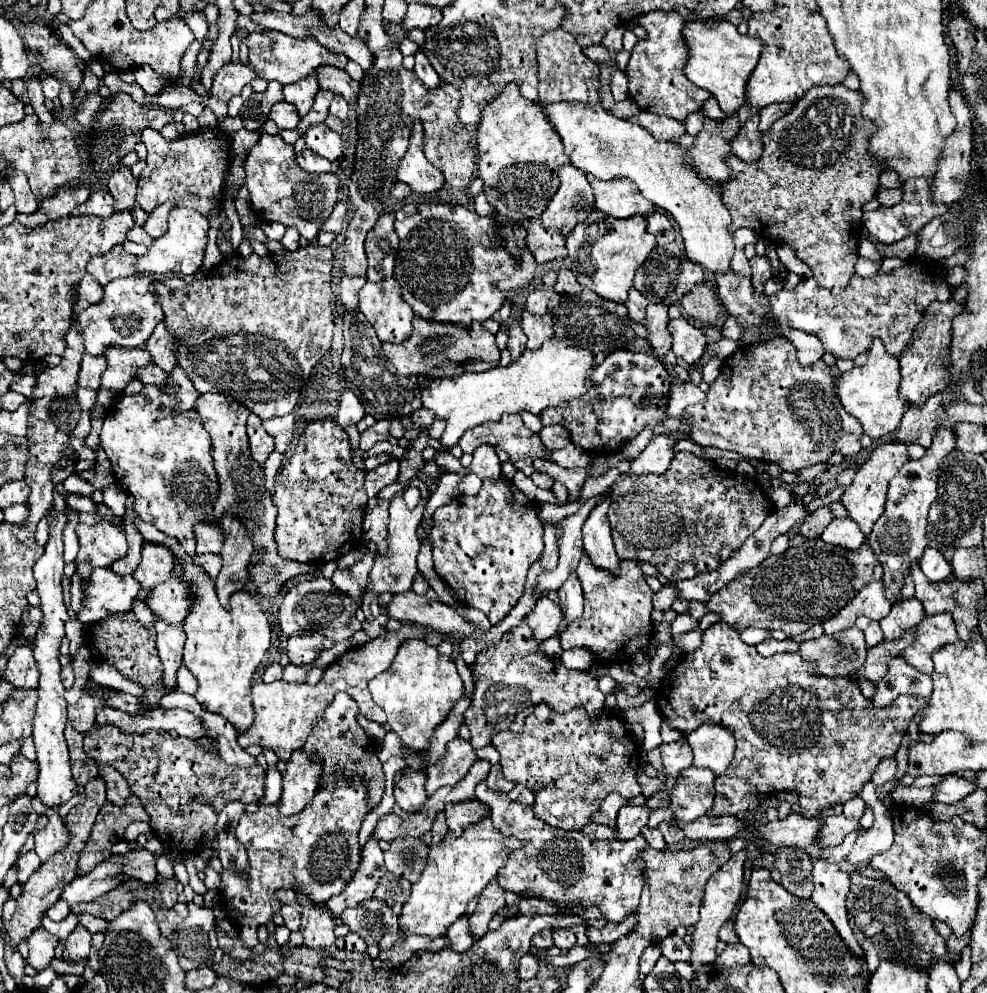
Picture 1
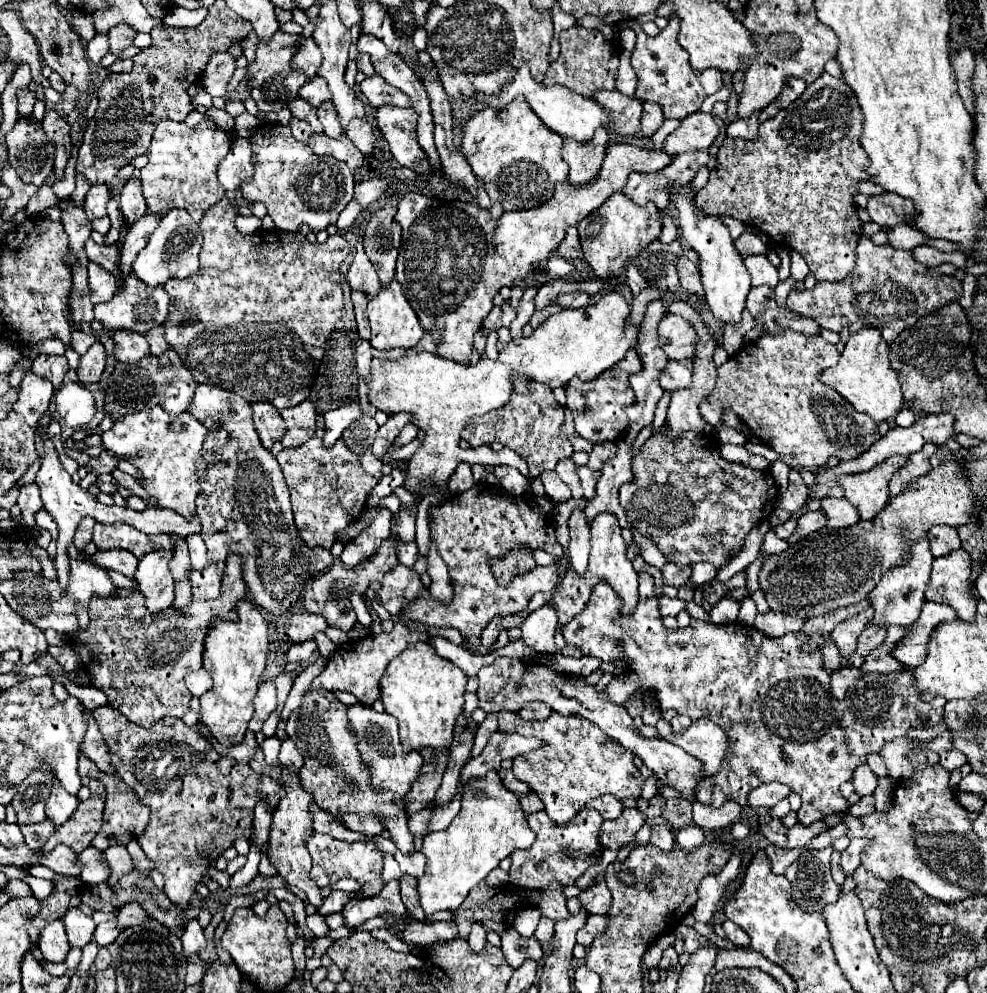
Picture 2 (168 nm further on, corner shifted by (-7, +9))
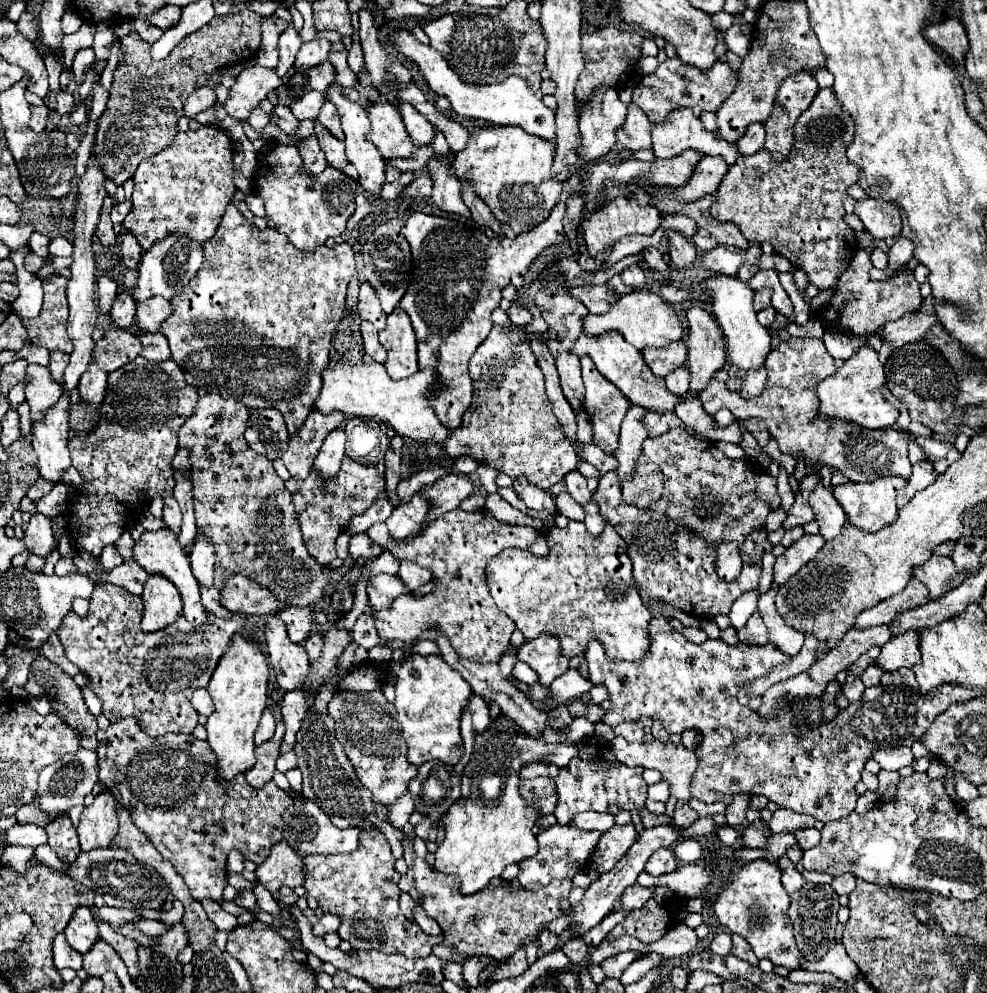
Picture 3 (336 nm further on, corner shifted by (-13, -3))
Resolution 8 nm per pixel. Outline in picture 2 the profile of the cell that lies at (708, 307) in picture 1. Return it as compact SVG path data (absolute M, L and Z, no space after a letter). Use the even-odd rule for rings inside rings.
M685 247L683 253L677 257L677 275L681 285L693 293L703 297L703 285L701 285L701 275L697 273L697 253L691 247Z

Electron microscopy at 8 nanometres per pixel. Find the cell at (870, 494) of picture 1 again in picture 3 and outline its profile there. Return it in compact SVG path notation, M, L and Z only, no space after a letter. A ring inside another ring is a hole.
M879 477L871 483L845 483L845 485L837 485L833 489L833 495L835 499L843 505L847 517L849 517L849 523L863 529L863 531L879 531L883 525L891 523L897 519L897 505L895 505L895 497L897 497L897 491L903 489L907 483L905 477Z

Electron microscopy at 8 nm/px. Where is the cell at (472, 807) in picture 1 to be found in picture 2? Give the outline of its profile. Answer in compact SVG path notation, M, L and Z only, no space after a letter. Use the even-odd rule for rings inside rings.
M459 799L457 801L451 801L447 807L433 807L433 813L431 813L431 819L429 819L429 825L427 825L427 831L441 831L445 829L459 809Z

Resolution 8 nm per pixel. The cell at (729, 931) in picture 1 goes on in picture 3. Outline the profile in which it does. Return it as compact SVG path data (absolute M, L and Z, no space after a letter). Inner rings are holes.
M733 935L733 955L743 959L743 961L747 961L747 963L751 963L751 965L759 963L759 959L755 957L751 945L743 937L739 937L739 935Z

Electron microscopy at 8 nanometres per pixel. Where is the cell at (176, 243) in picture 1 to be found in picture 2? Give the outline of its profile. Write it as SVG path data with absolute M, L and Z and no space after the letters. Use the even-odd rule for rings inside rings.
M173 209L169 211L159 227L153 231L147 247L137 255L133 263L133 275L147 285L165 285L169 279L185 279L199 269L199 251L201 251L201 233L199 225L185 213L185 209Z

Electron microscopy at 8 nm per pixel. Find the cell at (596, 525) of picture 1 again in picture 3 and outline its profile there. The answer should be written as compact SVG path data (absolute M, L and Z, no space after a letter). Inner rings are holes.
M569 521L565 529L551 527L547 535L549 553L547 557L537 557L521 549L505 549L493 557L487 565L487 585L497 603L497 607L517 623L517 629L525 639L535 639L541 633L553 633L561 641L565 657L585 653L587 641L591 637L599 639L609 655L609 659L637 661L647 655L649 649L649 619L651 613L641 601L639 589L633 581L631 559L627 555L627 543L623 537L607 523L603 533L591 537L585 525L580 521Z

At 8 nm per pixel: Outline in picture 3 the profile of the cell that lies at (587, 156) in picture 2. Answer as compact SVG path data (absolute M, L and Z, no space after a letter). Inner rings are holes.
M603 85L583 101L583 113L579 119L581 143L577 147L577 157L581 163L597 161L605 157L617 143L617 129L623 125L627 105L619 99L617 91Z

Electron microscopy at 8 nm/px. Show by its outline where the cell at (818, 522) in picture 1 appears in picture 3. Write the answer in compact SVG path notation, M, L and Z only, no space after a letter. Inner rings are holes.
M803 535L775 561L775 583L781 587L791 575L795 575L807 561L811 561L823 547L825 539L817 535Z

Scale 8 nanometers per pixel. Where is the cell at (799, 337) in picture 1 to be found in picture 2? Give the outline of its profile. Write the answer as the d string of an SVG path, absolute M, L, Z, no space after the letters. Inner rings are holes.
M767 285L751 289L751 293L747 297L747 309L757 319L757 327L763 333L777 331L779 327L791 327L799 333L805 333L807 337L819 335L819 325L815 321L805 319L789 309L777 307L777 303L773 299L773 289L769 289Z

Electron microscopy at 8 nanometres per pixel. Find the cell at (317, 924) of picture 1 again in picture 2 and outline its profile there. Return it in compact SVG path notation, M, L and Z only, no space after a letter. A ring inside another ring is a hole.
M283 767L283 787L287 791L287 795L281 799L281 805L277 805L277 809L273 811L273 821L271 821L271 831L269 831L269 843L267 843L267 859L271 861L271 865L279 871L279 875L289 883L299 887L301 891L305 891L307 901L315 907L321 905L323 895L317 889L317 885L313 885L313 881L309 881L309 869L311 869L311 857L309 851L305 849L305 841L313 835L313 815L309 813L309 803L313 801L311 793L303 789L299 775L293 773L291 769Z

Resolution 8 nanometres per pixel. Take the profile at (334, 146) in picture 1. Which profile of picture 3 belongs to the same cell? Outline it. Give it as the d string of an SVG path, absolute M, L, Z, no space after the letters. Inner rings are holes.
M325 101L323 103L317 121L321 125L325 125L331 131L333 137L337 137L337 139L343 141L343 129L341 129L341 123L339 123L339 115L337 115L337 109L335 109L335 105L331 101Z

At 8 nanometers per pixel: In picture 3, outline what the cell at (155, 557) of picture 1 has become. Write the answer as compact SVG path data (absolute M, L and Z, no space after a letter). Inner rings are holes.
M159 573L149 575L141 599L145 605L141 621L143 631L159 631L171 625L183 611L179 591L171 585L171 581L159 577Z

